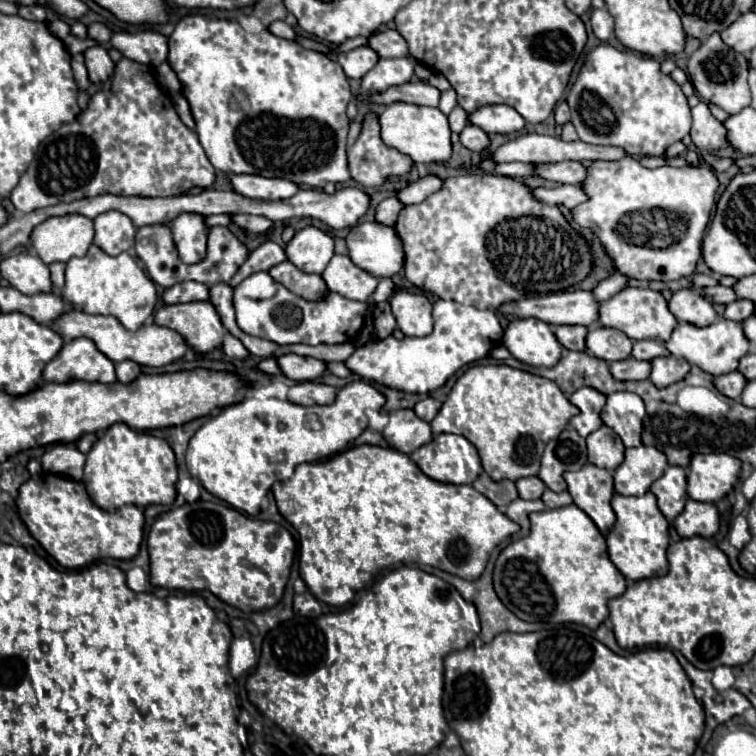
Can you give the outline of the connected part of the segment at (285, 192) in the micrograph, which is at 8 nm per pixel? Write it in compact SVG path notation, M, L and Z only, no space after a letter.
M231 174L231 186L237 194L255 200L279 200L293 196L299 186L283 178L263 178L257 174Z

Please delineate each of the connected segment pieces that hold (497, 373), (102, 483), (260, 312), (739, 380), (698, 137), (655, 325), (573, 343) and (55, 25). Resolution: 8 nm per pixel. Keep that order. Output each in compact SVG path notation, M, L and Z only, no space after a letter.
M489 364L489 366L471 366L457 378L447 400L443 402L443 408L431 422L431 430L433 434L449 432L465 436L477 448L481 466L493 480L515 482L519 478L535 476L539 472L539 460L545 444L557 438L571 420L571 416L575 414L579 414L579 410L575 410L575 406L567 400L567 396L559 390L559 386L555 386L555 382L517 368L509 368L505 364L501 366Z
M127 424L111 426L103 438L99 438L91 452L87 454L85 474L81 480L89 492L89 498L103 510L117 510L125 504L135 506L149 506L149 504L163 504L169 506L175 502L175 482L177 482L177 464L175 454L167 440L137 432Z
M255 272L247 276L233 296L233 306L237 312L237 324L243 332L271 340L279 346L287 344L341 344L353 342L359 334L359 328L367 316L367 302L355 302L343 298L335 292L327 292L321 300L305 300L289 292L283 284L273 280L267 272Z
M731 372L731 374L723 374L723 376L717 376L715 378L715 386L717 390L727 396L727 398L733 398L733 400L739 400L741 398L741 392L747 384L747 378L741 374L741 372Z
M699 102L695 108L691 108L693 114L693 126L691 126L691 138L699 150L717 150L729 146L723 138L723 124L713 118L705 102Z
M625 288L623 292L615 294L611 300L601 302L599 306L599 324L617 328L625 332L631 340L643 340L643 338L653 338L653 340L669 340L671 332L679 324L677 318L671 314L667 300L661 296L661 292L655 292L651 288Z
M555 326L553 328L557 340L567 348L567 350L585 350L583 342L585 342L585 334L587 328L585 326Z
M57 18L57 20L51 20L51 22L49 22L49 30L51 30L51 34L55 34L57 38L63 40L63 38L69 34L69 24L67 24L65 20L59 20L59 18Z

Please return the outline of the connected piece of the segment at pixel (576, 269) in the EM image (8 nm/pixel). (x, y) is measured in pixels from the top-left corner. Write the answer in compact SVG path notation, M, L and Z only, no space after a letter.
M465 174L465 176L457 176L457 178L447 178L443 184L443 190L439 190L439 194L431 194L431 198L427 198L421 204L413 204L413 206L403 206L403 210L399 212L395 230L403 242L403 250L405 250L405 276L411 284L415 284L417 288L423 288L427 292L437 294L443 300L453 300L465 306L475 306L475 308L499 308L505 302L511 300L521 300L521 298L531 298L535 294L547 294L547 292L559 292L559 290L567 290L579 282L583 282L591 270L593 270L593 254L591 254L591 246L589 242L577 234L577 230L567 222L567 218L563 216L559 206L549 206L543 204L541 200L535 198L535 190L515 178L507 178L507 176L497 176L497 174Z

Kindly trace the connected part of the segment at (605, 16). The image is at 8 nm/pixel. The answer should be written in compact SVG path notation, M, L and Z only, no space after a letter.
M605 8L593 10L591 26L593 26L593 32L599 40L607 40L613 34L613 16Z

